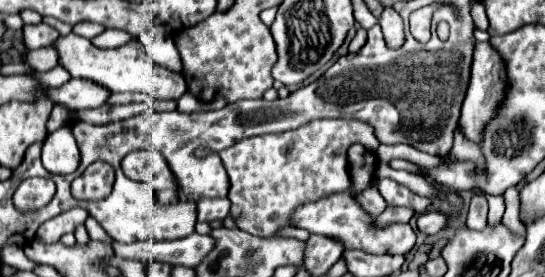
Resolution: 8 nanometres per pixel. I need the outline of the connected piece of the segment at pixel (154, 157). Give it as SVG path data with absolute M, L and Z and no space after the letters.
M136 150L122 160L122 172L132 180L142 180L152 186L162 202L178 200L176 180L166 160L156 150Z

